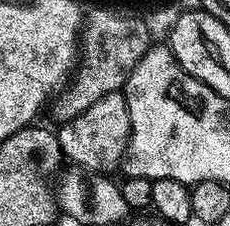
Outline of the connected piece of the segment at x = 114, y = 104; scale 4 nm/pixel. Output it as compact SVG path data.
M122 93L101 96L97 104L85 108L81 116L58 127L57 137L62 157L68 163L82 166L92 172L115 172L127 157L127 147L131 145L131 121L129 108Z

